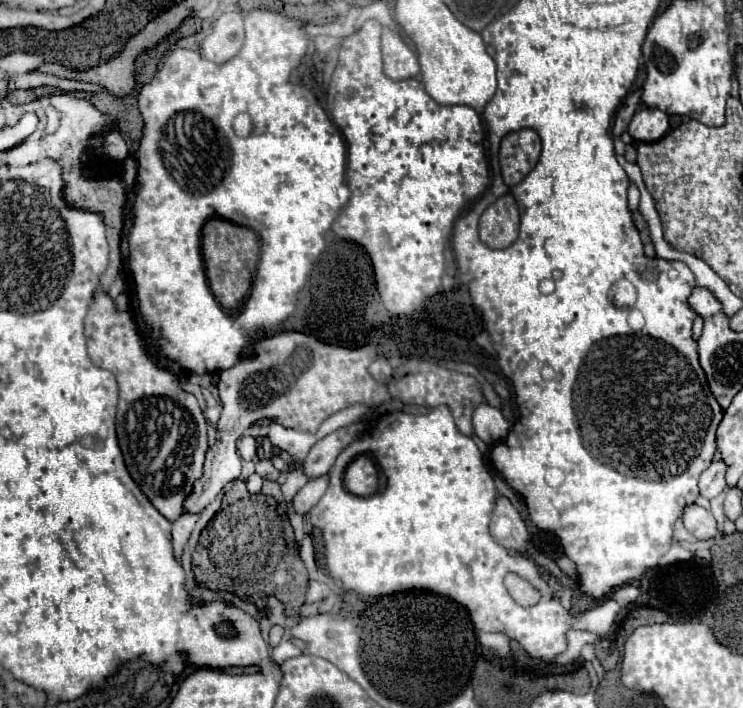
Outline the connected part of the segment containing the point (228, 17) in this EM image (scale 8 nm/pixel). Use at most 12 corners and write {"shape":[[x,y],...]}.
{"shape":[[224,13],[200,55],[226,63],[244,43],[240,13]]}

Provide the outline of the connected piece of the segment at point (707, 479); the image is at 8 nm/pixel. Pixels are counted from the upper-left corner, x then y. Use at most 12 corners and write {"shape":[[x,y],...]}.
{"shape":[[724,461],[714,463],[700,475],[700,495],[720,495],[726,487]]}

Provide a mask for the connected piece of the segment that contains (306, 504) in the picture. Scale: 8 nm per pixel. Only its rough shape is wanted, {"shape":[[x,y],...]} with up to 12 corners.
{"shape":[[328,477],[308,481],[292,499],[308,513],[328,489]]}

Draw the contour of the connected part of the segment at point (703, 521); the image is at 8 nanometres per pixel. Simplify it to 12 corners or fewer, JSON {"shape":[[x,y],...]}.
{"shape":[[688,505],[682,519],[698,539],[720,535],[714,515],[704,507]]}

